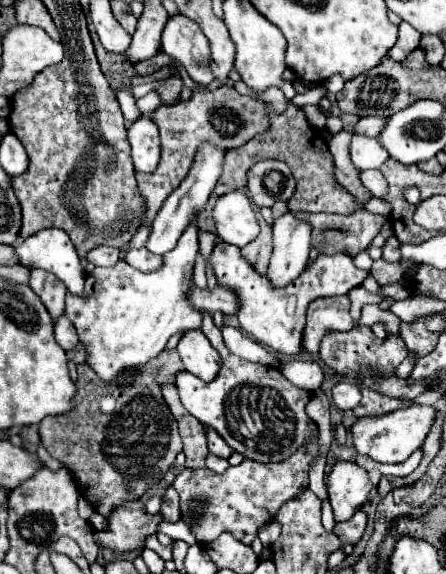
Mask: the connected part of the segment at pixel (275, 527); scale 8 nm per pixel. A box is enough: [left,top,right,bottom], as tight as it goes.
[257,522,281,548]

